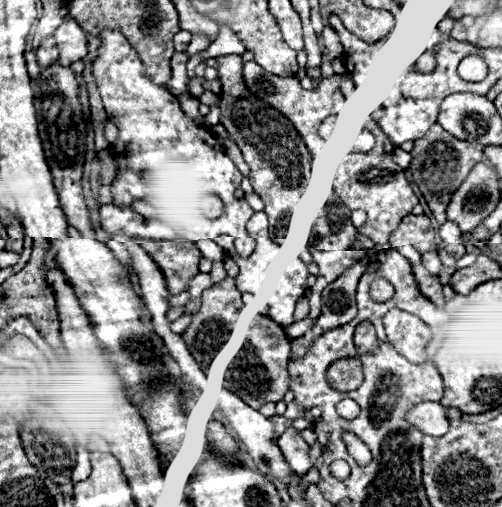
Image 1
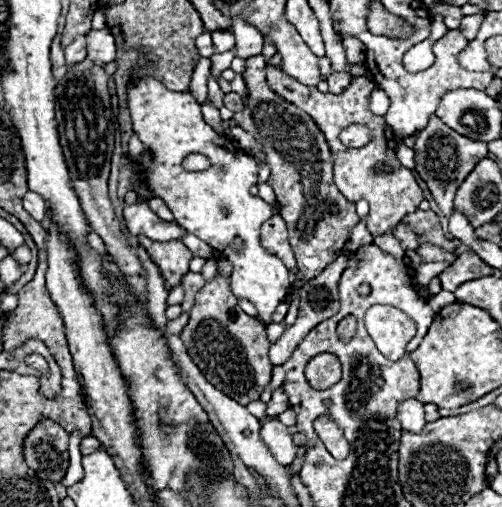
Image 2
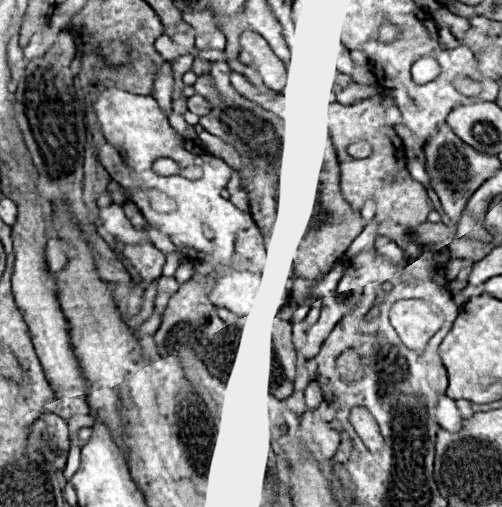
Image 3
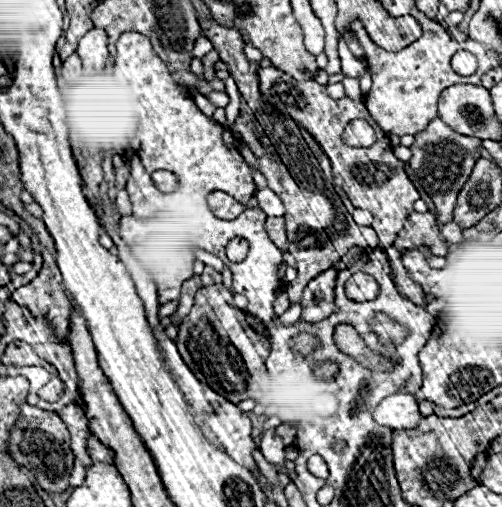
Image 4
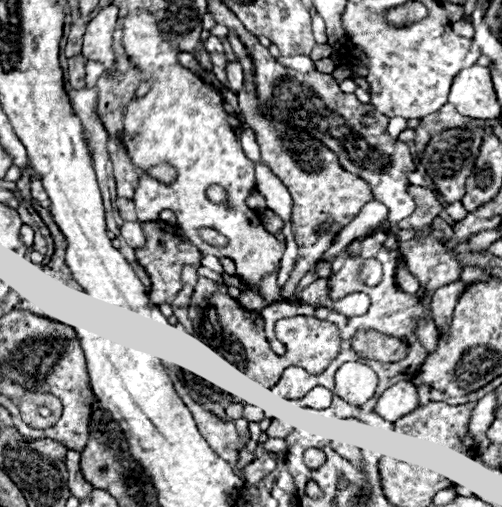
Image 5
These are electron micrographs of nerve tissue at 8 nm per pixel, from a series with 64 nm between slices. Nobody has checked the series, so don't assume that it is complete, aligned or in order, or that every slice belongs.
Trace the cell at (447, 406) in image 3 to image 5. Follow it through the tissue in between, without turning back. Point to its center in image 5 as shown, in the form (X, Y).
(397, 402)

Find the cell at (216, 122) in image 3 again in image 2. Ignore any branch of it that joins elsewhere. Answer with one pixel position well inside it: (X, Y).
(320, 220)

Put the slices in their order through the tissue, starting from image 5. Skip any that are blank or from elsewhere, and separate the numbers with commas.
5, 4, 1, 2, 3

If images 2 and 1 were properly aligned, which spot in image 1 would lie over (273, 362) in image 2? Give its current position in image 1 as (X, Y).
(292, 366)

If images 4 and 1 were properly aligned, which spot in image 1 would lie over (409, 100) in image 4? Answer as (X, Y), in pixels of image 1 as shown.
(410, 107)

